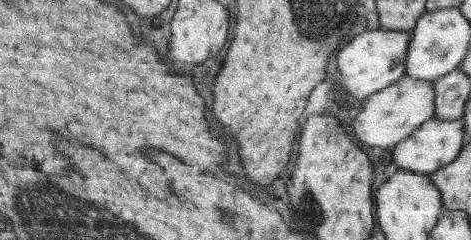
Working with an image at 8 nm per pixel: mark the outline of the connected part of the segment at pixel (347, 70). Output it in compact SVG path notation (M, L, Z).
M368 30L352 38L340 51L337 68L341 85L350 96L366 101L371 95L386 90L405 76L406 50L409 49L410 34L404 31Z

